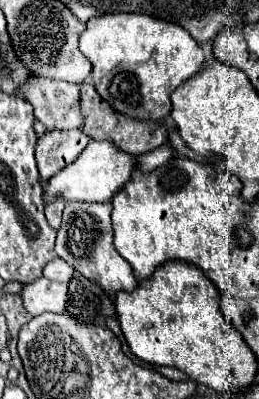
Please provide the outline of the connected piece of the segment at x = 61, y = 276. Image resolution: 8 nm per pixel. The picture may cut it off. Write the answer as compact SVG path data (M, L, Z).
M54 259L44 267L44 275L52 281L68 283L72 279L72 273L74 273L74 269L70 269L70 265L66 265L66 261L62 261L62 259Z

